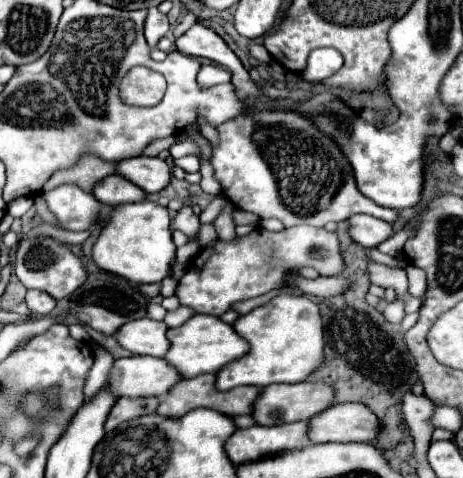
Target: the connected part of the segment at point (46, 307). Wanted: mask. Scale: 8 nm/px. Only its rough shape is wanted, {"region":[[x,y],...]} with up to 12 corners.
{"region":[[27,290],[25,304],[33,314],[45,316],[55,298],[41,290]]}

